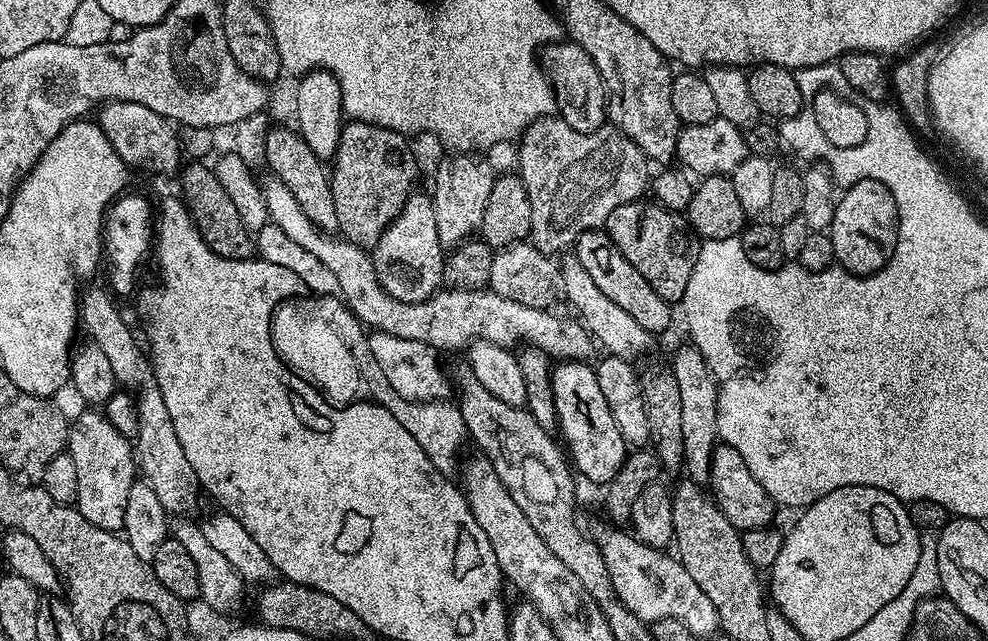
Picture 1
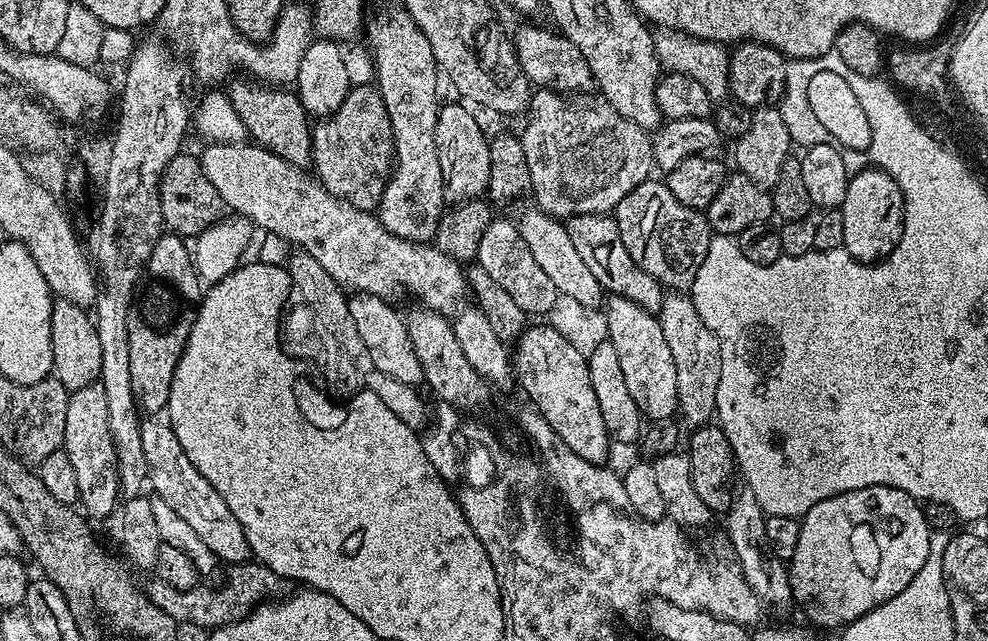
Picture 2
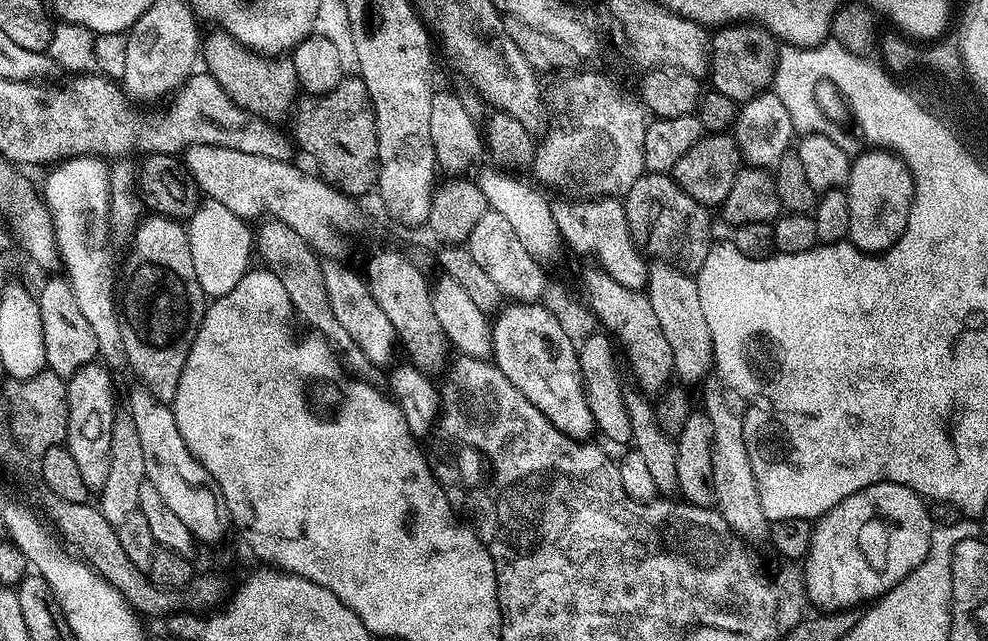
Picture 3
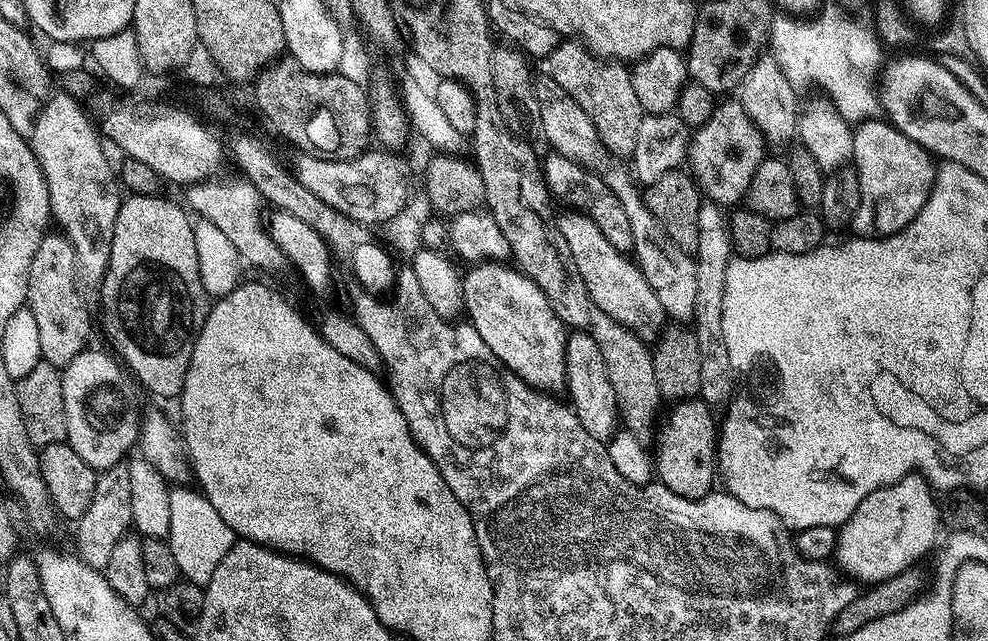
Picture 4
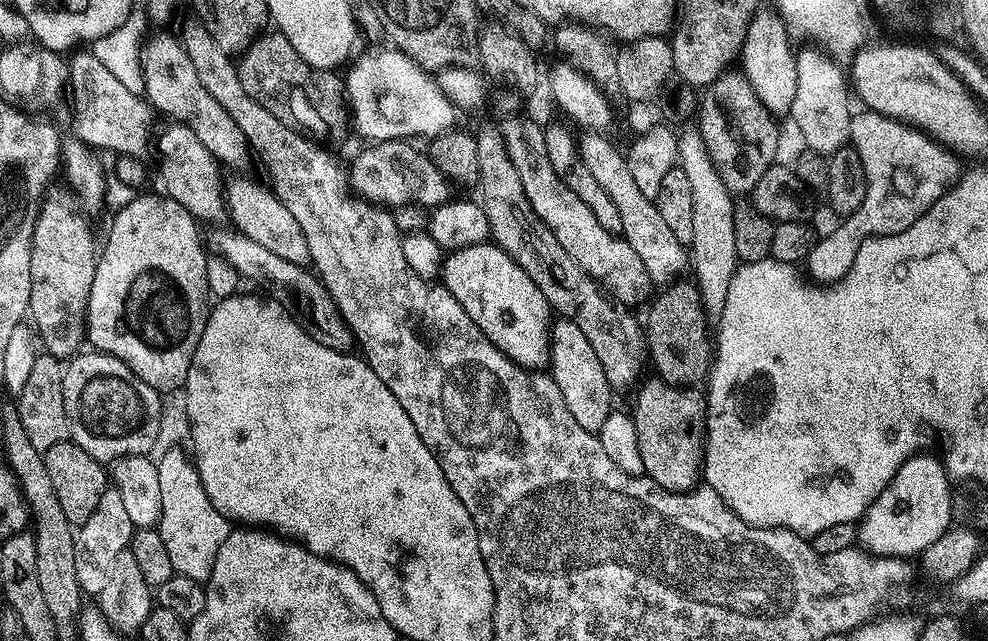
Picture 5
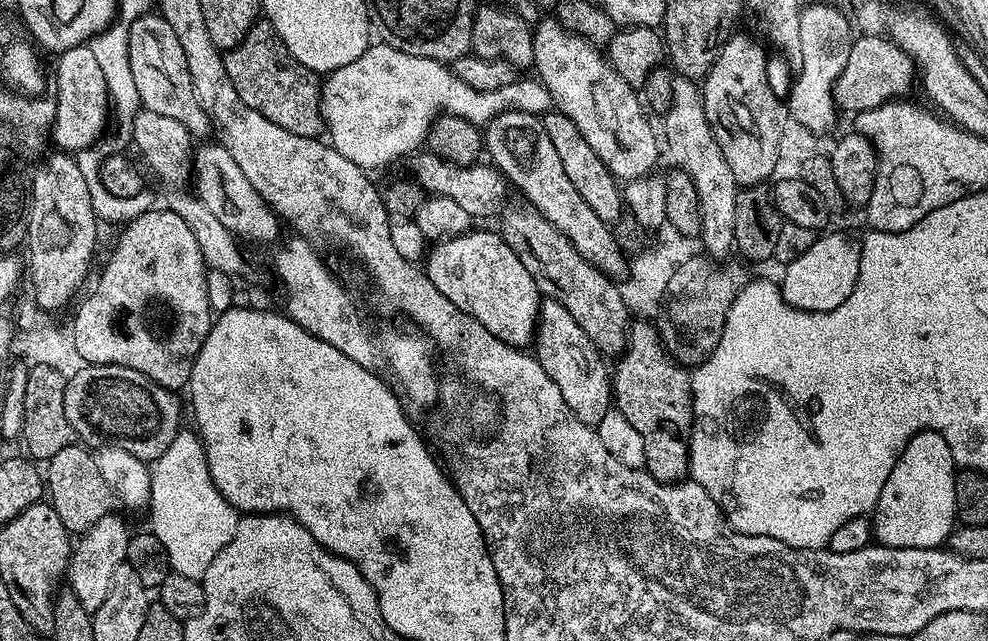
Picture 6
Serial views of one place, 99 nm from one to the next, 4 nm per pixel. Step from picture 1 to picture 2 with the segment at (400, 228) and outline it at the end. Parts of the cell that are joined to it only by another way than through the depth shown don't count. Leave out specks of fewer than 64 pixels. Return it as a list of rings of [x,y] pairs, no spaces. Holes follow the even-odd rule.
[[[400,2],[384,4],[381,8],[374,9],[373,12],[371,9],[366,20],[367,32],[369,42],[376,47],[374,84],[386,106],[386,114],[390,114],[394,149],[392,175],[388,177],[388,184],[380,199],[378,219],[383,228],[390,230],[390,234],[398,238],[413,242],[428,242],[435,237],[440,217],[446,211],[442,166],[438,166],[438,150],[436,149],[436,123],[441,105],[436,104],[438,69],[434,50],[430,50],[430,42],[426,42],[426,34],[422,34],[414,18],[410,18],[410,14]]]

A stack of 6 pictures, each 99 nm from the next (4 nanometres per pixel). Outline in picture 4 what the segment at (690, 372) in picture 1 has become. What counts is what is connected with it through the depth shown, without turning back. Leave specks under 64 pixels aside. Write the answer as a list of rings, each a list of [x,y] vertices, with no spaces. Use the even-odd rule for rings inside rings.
[[[627,167],[608,168],[602,172],[602,179],[614,194],[614,198],[622,202],[622,210],[626,210],[626,218],[630,218],[632,252],[636,265],[642,270],[646,282],[650,282],[654,294],[658,294],[658,302],[662,302],[665,317],[672,322],[691,322],[694,318],[694,301],[698,299],[698,274],[695,259],[685,249],[678,247],[668,237],[666,230],[658,222],[658,218],[650,214],[641,189]]]

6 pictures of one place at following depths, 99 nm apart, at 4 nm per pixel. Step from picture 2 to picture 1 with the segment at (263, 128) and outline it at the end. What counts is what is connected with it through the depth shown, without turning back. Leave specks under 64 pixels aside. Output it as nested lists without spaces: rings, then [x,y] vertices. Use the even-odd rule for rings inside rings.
[[[269,127],[268,136],[265,138],[265,161],[267,167],[272,167],[271,175],[280,179],[286,186],[290,186],[290,194],[294,194],[298,206],[302,206],[306,218],[310,218],[310,222],[314,222],[314,226],[321,232],[335,233],[338,229],[338,214],[334,210],[329,169],[325,161],[317,158],[314,150],[306,146],[306,142],[295,127]]]

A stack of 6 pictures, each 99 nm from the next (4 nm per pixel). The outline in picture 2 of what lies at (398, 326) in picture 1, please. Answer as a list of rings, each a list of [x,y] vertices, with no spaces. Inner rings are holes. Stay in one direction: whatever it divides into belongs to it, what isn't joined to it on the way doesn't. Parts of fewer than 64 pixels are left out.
[[[255,142],[209,143],[207,147],[208,149],[204,153],[200,152],[198,156],[201,168],[227,207],[233,213],[248,217],[255,227],[272,231],[280,235],[289,245],[299,246],[308,252],[342,289],[351,290],[353,293],[365,292],[392,298],[401,284],[406,291],[413,292],[420,299],[417,301],[423,307],[433,308],[434,311],[443,314],[451,313],[450,310],[455,306],[456,300],[462,299],[469,291],[468,278],[461,261],[442,254],[442,250],[438,250],[431,243],[403,240],[390,234],[390,230],[383,228],[372,212],[363,212],[332,196],[321,186],[319,180],[313,178],[307,171],[295,168],[290,162],[278,158],[278,154],[261,148]]]

